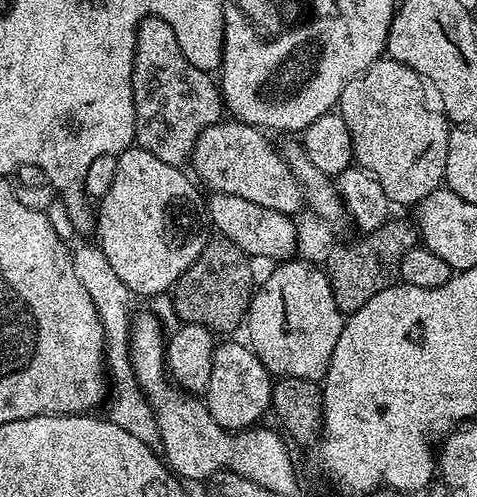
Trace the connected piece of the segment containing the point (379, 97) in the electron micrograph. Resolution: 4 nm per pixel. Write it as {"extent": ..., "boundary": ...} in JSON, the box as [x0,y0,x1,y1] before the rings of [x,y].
{"extent":[338,59,450,207],"boundary":[[[391,59],[375,61],[342,87],[338,112],[350,127],[355,164],[382,183],[393,206],[414,207],[444,185],[450,122],[438,91],[418,71]]]}

